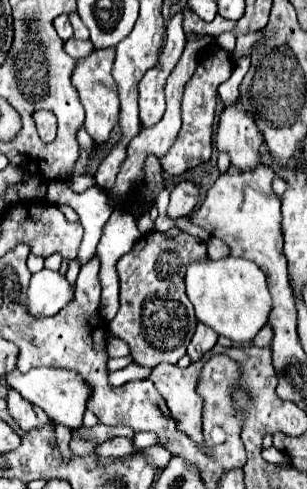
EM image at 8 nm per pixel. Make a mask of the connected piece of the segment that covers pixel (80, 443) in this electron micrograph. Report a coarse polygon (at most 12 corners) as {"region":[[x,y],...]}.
{"region":[[72,438],[73,455],[85,456],[99,446],[94,440]]}

